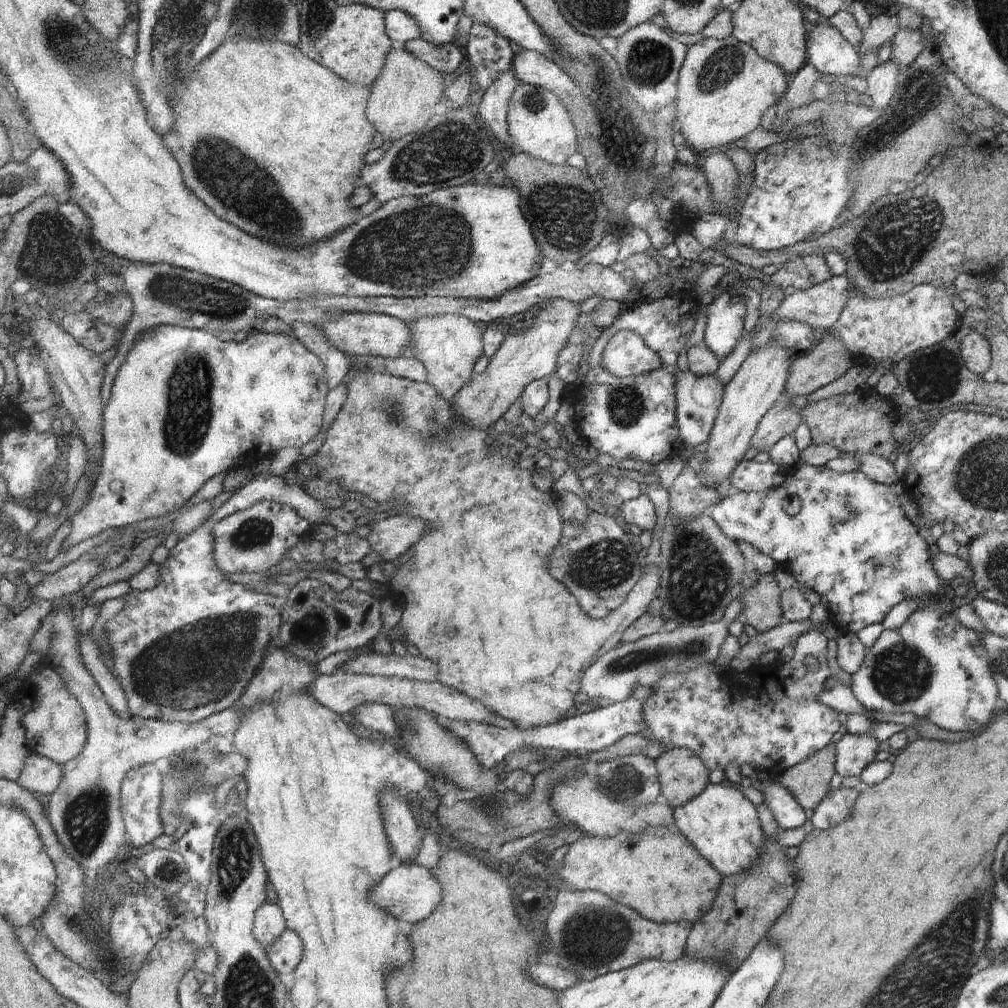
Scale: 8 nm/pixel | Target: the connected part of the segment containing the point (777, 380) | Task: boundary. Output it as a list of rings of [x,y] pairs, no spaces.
[[[778,340],[770,342],[768,346],[762,346],[760,350],[751,352],[740,370],[725,386],[716,422],[710,432],[708,450],[700,455],[696,463],[699,465],[696,474],[701,487],[715,489],[722,480],[732,475],[741,461],[748,457],[760,420],[784,393],[791,366],[790,357],[790,350],[782,348]]]

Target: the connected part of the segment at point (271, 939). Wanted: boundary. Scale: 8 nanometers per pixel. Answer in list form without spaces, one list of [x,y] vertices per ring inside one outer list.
[[[267,901],[266,905],[258,910],[255,932],[266,951],[274,946],[274,942],[278,942],[278,938],[283,937],[288,928],[285,912],[278,903]]]

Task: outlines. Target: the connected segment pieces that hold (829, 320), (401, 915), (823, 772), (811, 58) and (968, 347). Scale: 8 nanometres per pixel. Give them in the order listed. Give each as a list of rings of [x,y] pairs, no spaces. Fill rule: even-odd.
[[[846,274],[841,276],[833,276],[828,281],[812,286],[811,288],[796,291],[792,296],[786,296],[780,304],[780,308],[776,310],[776,314],[772,316],[772,320],[798,320],[798,322],[806,322],[812,330],[818,331],[820,334],[832,329],[836,320],[840,318],[846,302],[850,300],[853,294],[852,289],[847,282]]]
[[[396,864],[392,872],[386,874],[386,878],[382,878],[382,882],[370,890],[370,896],[376,906],[394,914],[401,922],[418,924],[418,922],[430,918],[440,908],[440,904],[444,900],[442,892],[444,892],[444,888],[434,878],[432,869],[418,865]]]
[[[830,742],[810,758],[775,776],[803,810],[814,810],[830,792],[830,783],[834,777],[837,744]]]
[[[818,24],[808,34],[807,64],[820,73],[836,76],[860,76],[862,56],[832,25]]]
[[[971,329],[962,340],[960,340],[960,356],[964,365],[970,372],[984,374],[990,370],[991,352],[988,341],[976,330]]]

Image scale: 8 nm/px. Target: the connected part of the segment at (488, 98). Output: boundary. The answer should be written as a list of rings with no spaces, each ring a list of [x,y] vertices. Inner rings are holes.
[[[511,71],[506,72],[500,78],[500,82],[490,92],[485,93],[483,103],[478,109],[484,123],[496,134],[497,141],[505,149],[512,145],[516,146],[510,134],[510,126],[508,126],[508,108],[514,92],[520,85],[520,80]]]

